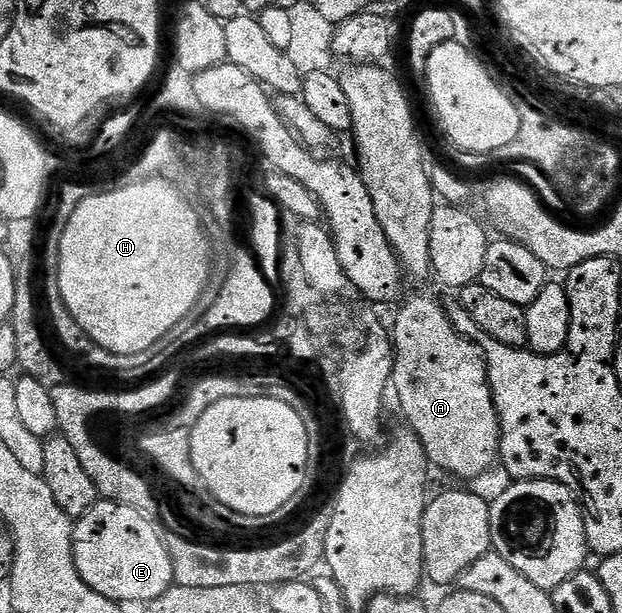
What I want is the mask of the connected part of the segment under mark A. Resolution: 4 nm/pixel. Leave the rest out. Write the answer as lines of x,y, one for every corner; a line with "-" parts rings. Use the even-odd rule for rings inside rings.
413,298
397,314
397,319
393,322
391,329
391,341
393,343
393,376
391,379
392,389
397,389
397,402
401,405
401,410
405,413
405,418
409,421
408,429
416,434
417,439
423,444
425,455
429,457
430,463
441,470
446,470
449,474
454,474
457,478
472,480
478,478
483,472
494,469
498,465
501,453
501,421
497,415
497,409
493,403
493,393
489,387
489,377
485,367
485,357
481,355
481,349
477,344
464,338
451,324
446,307
440,306
433,298

